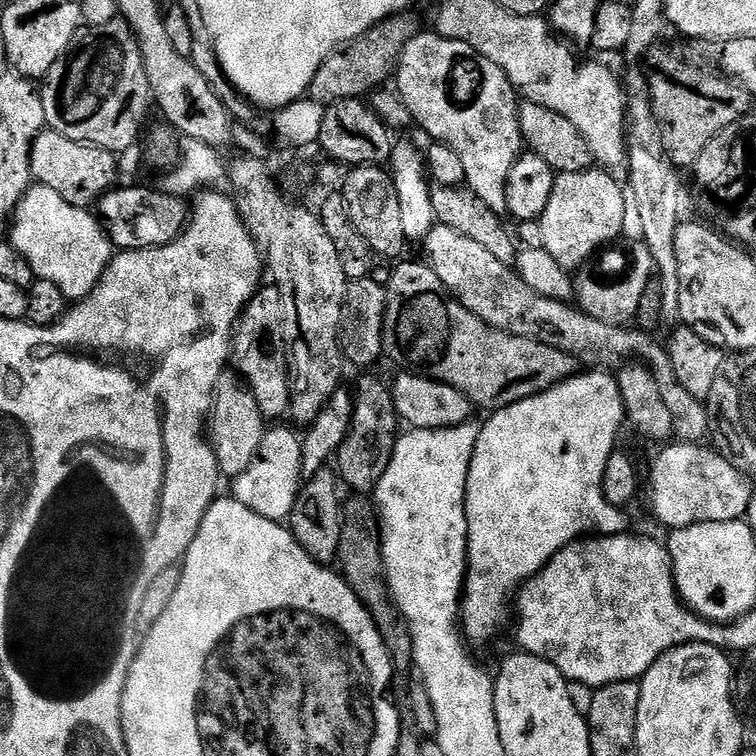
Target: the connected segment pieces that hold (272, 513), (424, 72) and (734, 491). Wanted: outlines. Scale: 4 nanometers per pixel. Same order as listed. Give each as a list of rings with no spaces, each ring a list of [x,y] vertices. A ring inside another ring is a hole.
[[[272,426],[265,431],[262,442],[258,446],[258,454],[246,466],[242,475],[231,481],[231,495],[242,506],[254,510],[254,514],[262,514],[262,518],[270,518],[284,522],[291,517],[296,499],[302,487],[302,450],[301,437],[295,436],[288,428]]]
[[[424,30],[396,61],[394,88],[410,110],[415,127],[420,127],[429,141],[450,146],[458,153],[466,170],[467,188],[490,210],[507,213],[506,182],[524,140],[520,137],[518,93],[506,74],[490,58],[482,58],[474,46]]]
[[[672,442],[656,456],[652,477],[647,477],[646,492],[652,512],[665,524],[665,529],[694,526],[698,522],[744,520],[754,494],[749,477],[738,471],[725,456],[711,447],[700,448],[696,442]]]

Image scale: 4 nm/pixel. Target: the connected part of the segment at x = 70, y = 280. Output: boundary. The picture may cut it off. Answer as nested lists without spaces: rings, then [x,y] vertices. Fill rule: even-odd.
[[[33,183],[10,217],[10,243],[30,262],[37,280],[54,282],[69,302],[84,300],[100,284],[114,245],[89,209],[70,206],[62,194]]]

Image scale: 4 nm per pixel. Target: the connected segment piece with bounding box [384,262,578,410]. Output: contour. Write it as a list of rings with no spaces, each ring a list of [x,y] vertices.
[[[427,262],[419,263],[397,263],[387,286],[384,350],[387,359],[401,364],[401,369],[454,386],[477,409],[487,410],[522,402],[577,375],[578,362],[573,356],[537,340],[491,328],[445,292]]]

